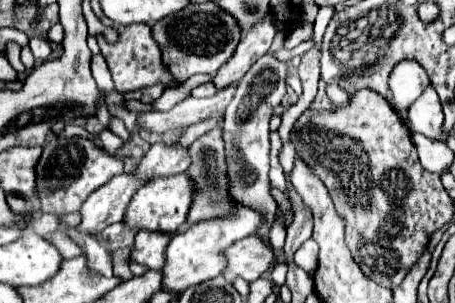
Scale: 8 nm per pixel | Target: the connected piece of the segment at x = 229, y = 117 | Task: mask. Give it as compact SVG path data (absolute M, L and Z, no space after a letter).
M265 54L259 58L251 70L239 80L237 92L227 106L225 122L223 122L223 140L225 154L229 164L229 192L235 202L257 210L263 218L275 220L277 202L269 192L269 120L273 116L273 108L285 96L285 76L287 66Z

